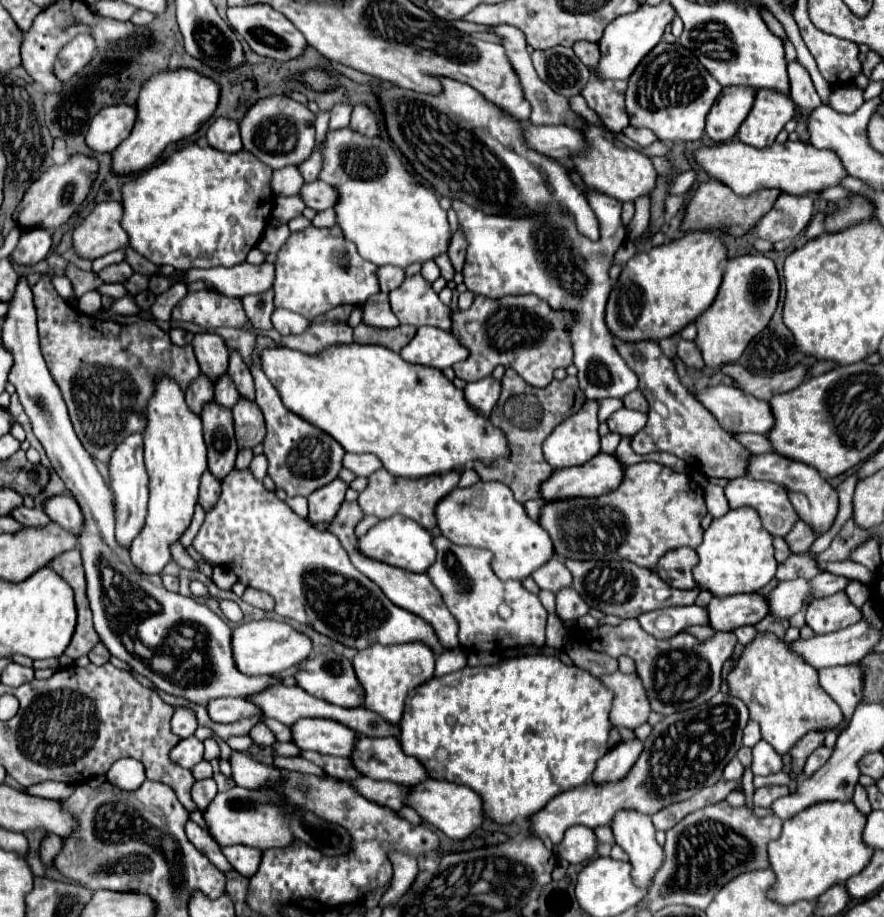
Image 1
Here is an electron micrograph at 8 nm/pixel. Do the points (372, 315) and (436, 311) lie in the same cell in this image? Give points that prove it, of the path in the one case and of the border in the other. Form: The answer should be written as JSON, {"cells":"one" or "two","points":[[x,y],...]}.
{"cells":"two","points":[[389,293],[389,301],[392,310],[394,311],[396,318],[398,318],[398,320],[400,321],[400,325]]}

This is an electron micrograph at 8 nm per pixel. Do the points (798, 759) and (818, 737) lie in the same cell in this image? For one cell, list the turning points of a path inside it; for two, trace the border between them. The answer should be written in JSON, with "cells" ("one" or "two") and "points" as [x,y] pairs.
{"cells":"one","points":[[807,748]]}

